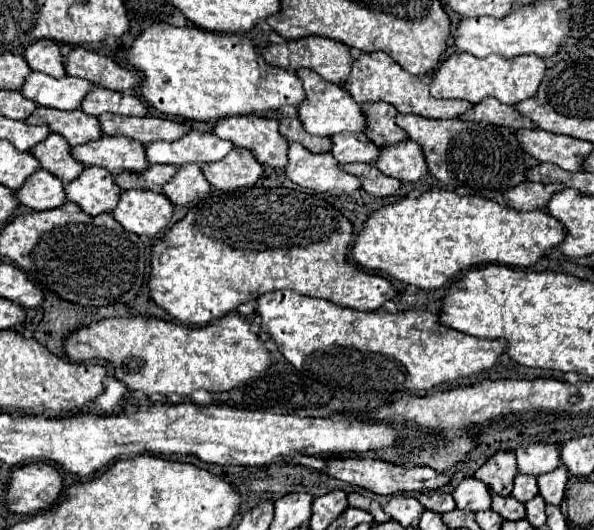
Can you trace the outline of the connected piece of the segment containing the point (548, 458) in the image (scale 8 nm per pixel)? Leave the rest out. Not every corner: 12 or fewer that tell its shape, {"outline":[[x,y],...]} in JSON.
{"outline":[[550,443],[516,449],[518,471],[534,477],[560,465],[560,451]]}

